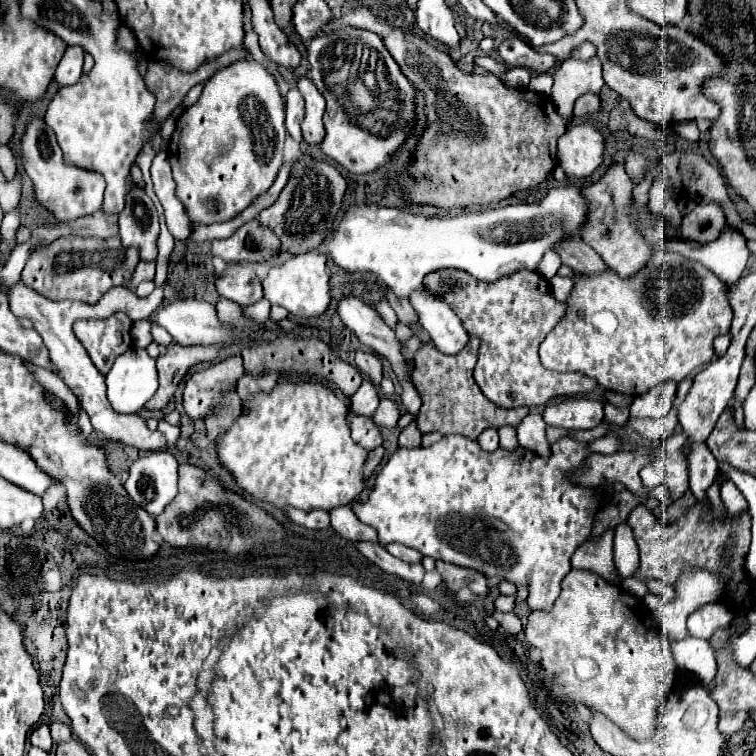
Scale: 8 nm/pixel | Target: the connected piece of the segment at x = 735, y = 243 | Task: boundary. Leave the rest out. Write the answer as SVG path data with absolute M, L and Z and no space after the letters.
M727 226L717 240L713 240L709 246L703 246L699 250L689 248L687 244L677 242L673 238L671 240L665 240L663 248L669 250L669 252L681 254L687 260L701 262L719 280L729 280L729 284L733 284L733 280L739 280L739 276L745 270L747 258L749 258L747 240L733 226Z

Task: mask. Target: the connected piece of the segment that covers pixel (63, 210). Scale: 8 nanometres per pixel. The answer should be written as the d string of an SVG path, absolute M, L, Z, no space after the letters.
M33 120L21 140L21 164L33 186L33 204L43 206L55 220L73 222L83 216L91 216L103 206L105 180L101 172L87 170L81 166L71 166L63 158L63 150L57 144L55 132L41 120Z

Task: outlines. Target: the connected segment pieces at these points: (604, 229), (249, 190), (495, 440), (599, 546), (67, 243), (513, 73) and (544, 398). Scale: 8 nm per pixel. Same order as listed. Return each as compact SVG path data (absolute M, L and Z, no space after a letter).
M611 164L605 168L599 180L583 190L589 200L589 220L587 228L581 232L581 238L605 260L605 264L627 280L629 276L633 278L639 270L643 270L653 256L653 248L649 242L645 242L645 238L641 238L633 220L629 220L629 206L633 198L631 190L633 182L625 174L623 164Z
M239 60L215 72L203 88L201 98L185 108L177 118L177 128L169 144L169 164L177 184L175 196L181 200L191 224L229 222L243 212L257 196L265 194L283 164L285 144L285 104L273 76L255 60Z
M489 428L485 432L481 432L481 436L477 438L479 446L487 452L493 452L499 448L499 436L497 436L497 428Z
M613 528L605 530L601 536L581 544L573 554L573 566L595 570L599 576L603 576L607 582L617 584L617 566L613 562Z
M65 236L29 254L29 260L21 272L21 282L33 288L35 292L41 292L49 300L81 300L93 304L109 288L125 284L137 264L139 264L137 252L133 252L133 248L123 248L119 236L111 238Z
M521 67L508 69L503 78L501 78L501 82L507 84L507 86L511 86L511 88L525 90L529 86L529 70Z
M435 270L423 280L425 290L445 300L461 318L469 336L481 340L475 382L483 394L501 408L541 406L555 396L575 396L559 392L593 392L599 388L595 378L583 372L553 372L539 360L539 344L565 318L567 304L555 300L545 278L533 270L505 276L497 282L483 282L461 270Z

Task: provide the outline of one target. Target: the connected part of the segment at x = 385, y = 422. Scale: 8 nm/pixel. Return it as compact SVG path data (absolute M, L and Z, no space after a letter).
M381 398L381 404L373 416L373 422L377 426L385 426L385 428L393 428L399 420L399 404L391 398Z

